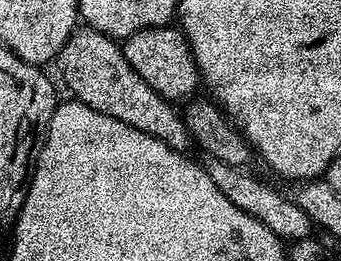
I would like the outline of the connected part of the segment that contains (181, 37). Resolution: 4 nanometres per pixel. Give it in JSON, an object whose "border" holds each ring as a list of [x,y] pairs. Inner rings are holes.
{"border":[[[167,26],[140,30],[125,37],[122,53],[124,58],[128,58],[128,66],[132,66],[132,70],[140,74],[140,78],[144,78],[144,82],[148,82],[148,86],[152,86],[152,90],[156,90],[156,94],[160,94],[167,102],[189,101],[197,93],[194,91],[200,88],[198,67],[181,27]]]}

